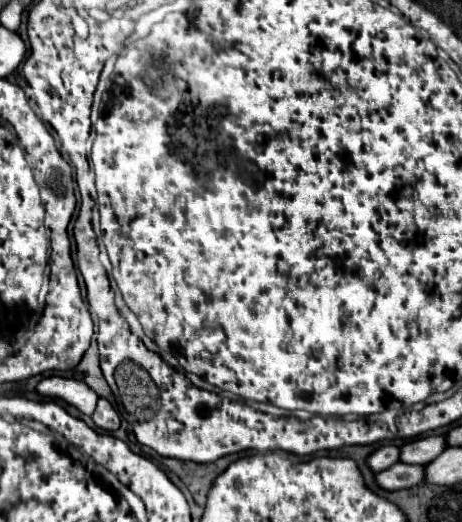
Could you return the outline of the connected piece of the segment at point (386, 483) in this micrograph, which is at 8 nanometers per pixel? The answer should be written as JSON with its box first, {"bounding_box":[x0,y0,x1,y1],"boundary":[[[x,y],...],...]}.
{"bounding_box":[375,463,423,491],"boundary":[[[395,463],[391,465],[391,469],[379,471],[375,475],[375,483],[387,491],[399,491],[399,489],[421,485],[421,473],[423,473],[421,465]]]}

